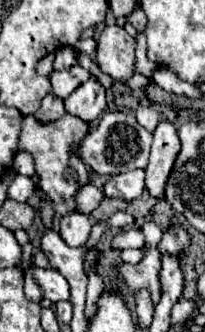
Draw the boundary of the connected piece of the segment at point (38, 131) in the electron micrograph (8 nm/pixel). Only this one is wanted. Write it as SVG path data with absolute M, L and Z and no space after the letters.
M65 113L55 123L39 123L33 115L23 117L21 133L19 133L18 151L29 151L35 159L35 173L39 175L39 187L51 201L63 201L75 197L75 193L89 183L89 173L85 163L73 153L73 147L87 135L89 123L83 119Z

